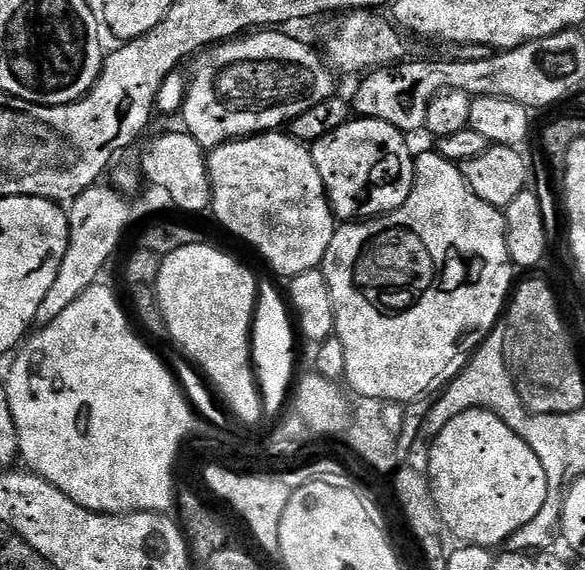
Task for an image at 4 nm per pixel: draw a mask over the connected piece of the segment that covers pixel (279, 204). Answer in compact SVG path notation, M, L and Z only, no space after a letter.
M282 130L272 132L262 132L259 136L247 136L244 140L229 140L227 144L222 144L209 153L208 163L210 165L210 185L212 186L212 213L234 236L239 236L246 244L251 244L283 278L289 278L296 274L304 274L308 270L319 267L328 254L328 246L334 237L336 227L336 217L334 211L330 209L330 199L326 197L326 187L320 178L320 170L316 170L316 162L312 158L310 148L303 144L301 140L294 139L293 136Z

